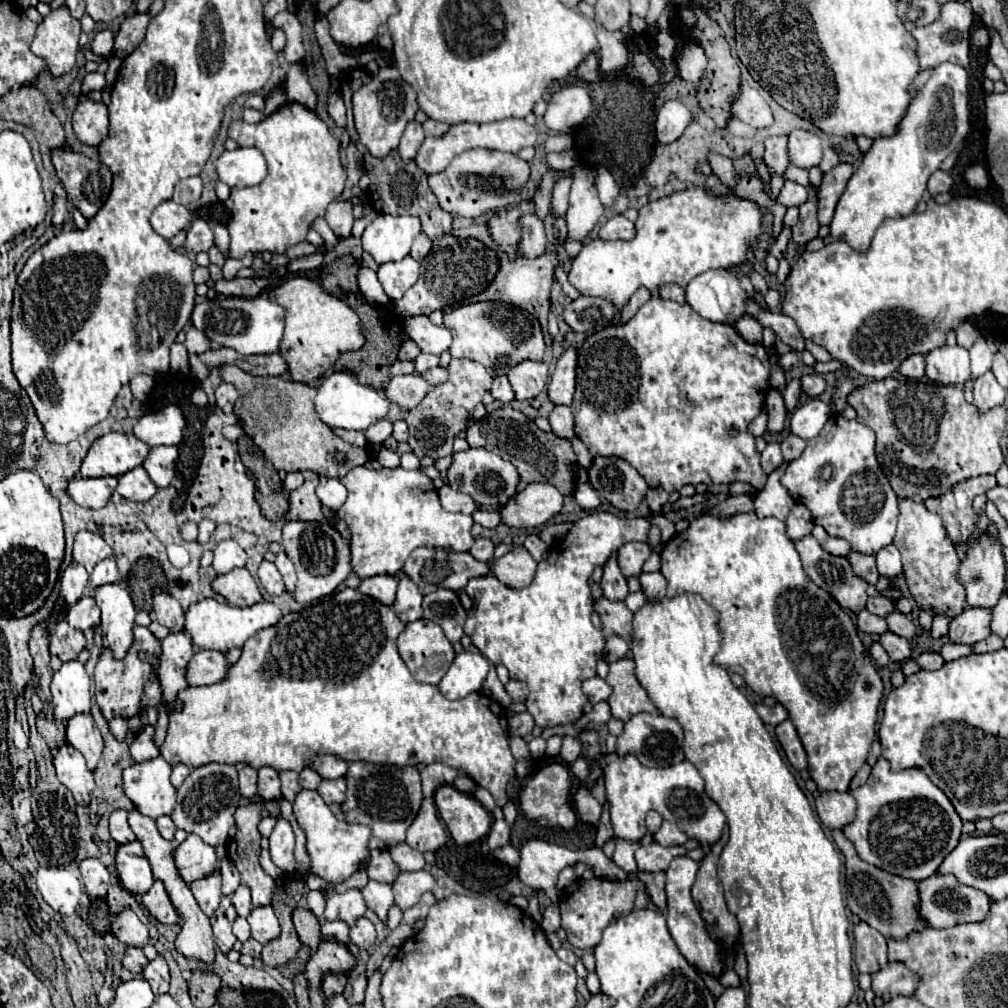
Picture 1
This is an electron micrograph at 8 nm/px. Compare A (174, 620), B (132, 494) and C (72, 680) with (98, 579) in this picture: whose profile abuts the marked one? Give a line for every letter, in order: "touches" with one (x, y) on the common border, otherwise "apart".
A: apart
B: apart
C: apart

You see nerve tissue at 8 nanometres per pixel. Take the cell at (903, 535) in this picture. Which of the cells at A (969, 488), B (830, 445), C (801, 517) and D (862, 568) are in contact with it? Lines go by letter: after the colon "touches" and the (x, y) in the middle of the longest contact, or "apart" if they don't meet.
A: touches (943, 524)
B: touches (897, 521)
C: apart
D: apart

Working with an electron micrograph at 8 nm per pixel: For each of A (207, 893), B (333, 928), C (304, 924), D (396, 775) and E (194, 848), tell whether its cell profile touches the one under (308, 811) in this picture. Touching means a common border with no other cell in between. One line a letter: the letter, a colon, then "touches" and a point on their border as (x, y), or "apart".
A: apart
B: apart
C: apart
D: touches (362, 824)
E: apart

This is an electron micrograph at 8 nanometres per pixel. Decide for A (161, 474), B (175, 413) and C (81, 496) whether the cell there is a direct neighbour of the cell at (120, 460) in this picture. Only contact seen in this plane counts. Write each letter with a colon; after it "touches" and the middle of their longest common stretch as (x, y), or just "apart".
A: touches (146, 456)
B: touches (141, 440)
C: touches (97, 476)

